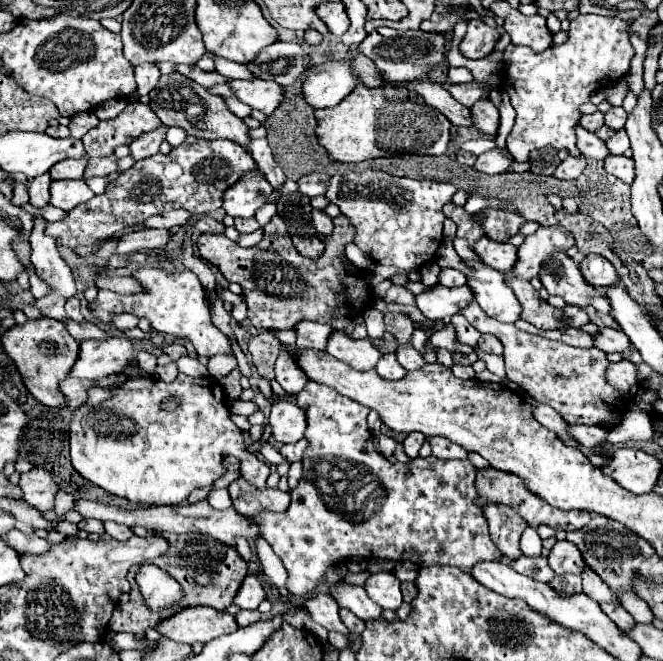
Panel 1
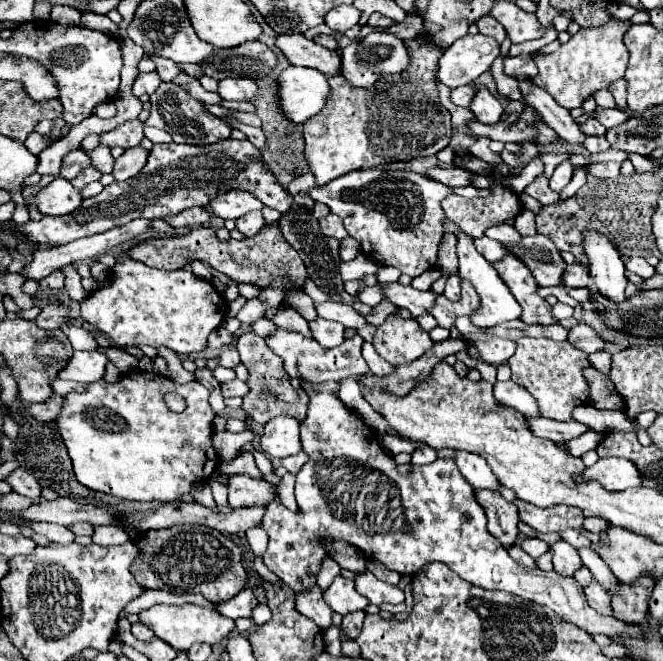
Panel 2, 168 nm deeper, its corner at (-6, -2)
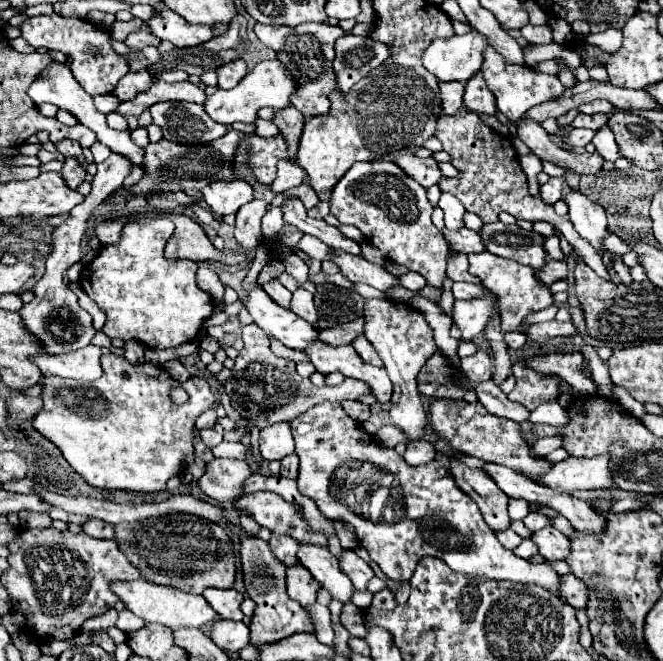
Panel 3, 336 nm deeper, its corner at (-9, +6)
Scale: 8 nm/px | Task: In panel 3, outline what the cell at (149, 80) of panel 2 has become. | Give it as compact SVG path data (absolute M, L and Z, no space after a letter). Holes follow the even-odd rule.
M147 69L133 71L133 73L127 73L127 77L123 77L123 81L119 81L113 95L117 95L121 101L127 101L127 99L135 97L137 93L141 93L143 89L149 89L151 85L153 85L153 75Z

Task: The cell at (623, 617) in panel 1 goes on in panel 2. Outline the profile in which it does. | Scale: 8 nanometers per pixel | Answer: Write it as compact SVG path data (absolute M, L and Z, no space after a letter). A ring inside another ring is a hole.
M592 581L588 587L584 587L584 595L588 597L588 603L594 611L598 611L600 615L612 615L612 605L610 605L610 593L598 585L596 581Z

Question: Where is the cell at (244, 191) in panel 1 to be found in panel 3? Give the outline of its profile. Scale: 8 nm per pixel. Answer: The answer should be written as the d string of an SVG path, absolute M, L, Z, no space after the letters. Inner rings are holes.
M241 179L235 181L213 181L201 189L205 203L219 217L237 213L241 205L253 199L253 187Z

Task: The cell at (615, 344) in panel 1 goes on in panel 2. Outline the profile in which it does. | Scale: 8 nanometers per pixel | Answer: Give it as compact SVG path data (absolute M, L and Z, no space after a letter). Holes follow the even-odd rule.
M578 323L576 327L572 327L570 331L568 331L570 335L568 335L568 341L576 347L576 349L580 349L580 351L584 351L584 353L596 353L596 351L600 351L602 347L604 347L604 341L596 335L596 331L592 329L592 327L588 327L586 323Z

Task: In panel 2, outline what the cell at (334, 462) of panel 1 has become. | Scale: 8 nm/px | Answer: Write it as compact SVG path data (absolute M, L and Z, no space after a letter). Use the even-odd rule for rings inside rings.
M336 381L306 385L310 403L308 415L300 423L300 441L302 451L308 453L310 459L296 475L294 493L298 513L286 507L268 507L262 523L270 537L264 565L290 585L290 589L300 593L300 589L316 585L316 575L326 555L320 541L330 537L354 545L368 559L376 559L400 575L414 577L432 561L446 563L464 581L550 607L560 619L578 625L590 635L604 633L612 639L622 639L624 635L634 637L640 633L636 625L598 615L588 605L574 577L518 565L500 541L488 533L484 509L478 505L472 485L464 481L452 459L436 459L424 467L412 463L398 465L380 447L370 427L340 401L336 389ZM336 481L356 487L352 493L340 495L342 507L336 507L336 497L330 497L336 491Z

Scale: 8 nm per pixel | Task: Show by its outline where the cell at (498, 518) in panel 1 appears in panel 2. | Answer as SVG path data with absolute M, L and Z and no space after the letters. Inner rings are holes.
M474 489L476 493L476 501L480 503L480 507L484 509L486 517L488 517L488 531L504 545L504 547L510 547L512 541L516 541L516 535L518 535L518 509L514 503L508 503L500 493L496 491L478 491Z

